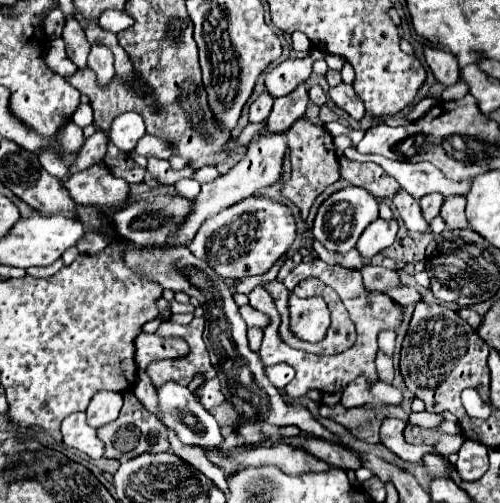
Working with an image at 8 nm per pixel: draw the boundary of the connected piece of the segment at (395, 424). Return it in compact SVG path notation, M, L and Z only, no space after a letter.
M385 418L381 424L381 442L395 452L399 458L409 460L409 462L419 462L423 458L423 454L427 452L435 452L431 446L413 446L403 438L403 420L397 418Z

